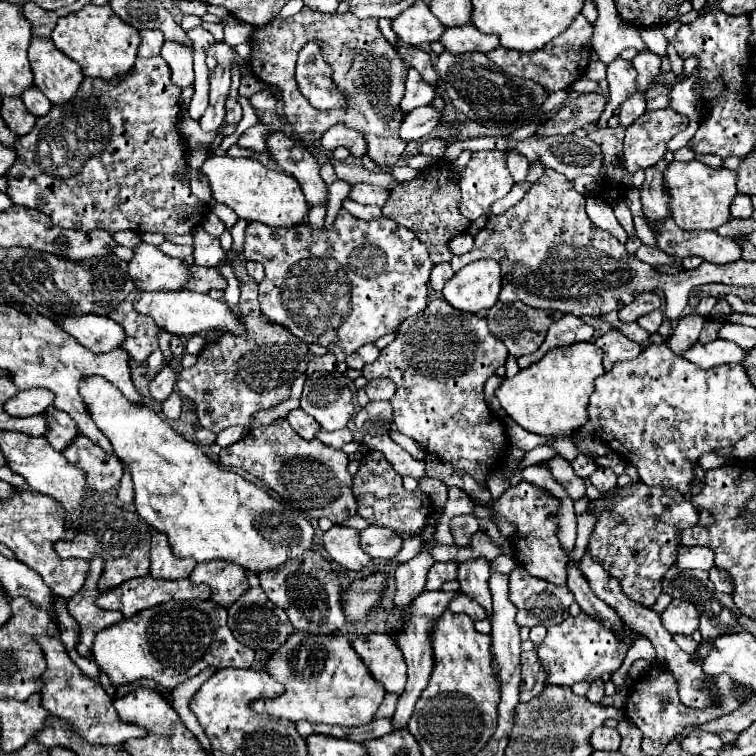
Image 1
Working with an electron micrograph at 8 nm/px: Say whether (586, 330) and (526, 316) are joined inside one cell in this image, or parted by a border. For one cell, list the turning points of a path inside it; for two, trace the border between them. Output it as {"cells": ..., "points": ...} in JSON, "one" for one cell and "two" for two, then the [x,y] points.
{"cells":"two","points":[[517,358],[531,355],[538,351],[545,341],[548,327],[557,320],[560,320],[563,314]]}

